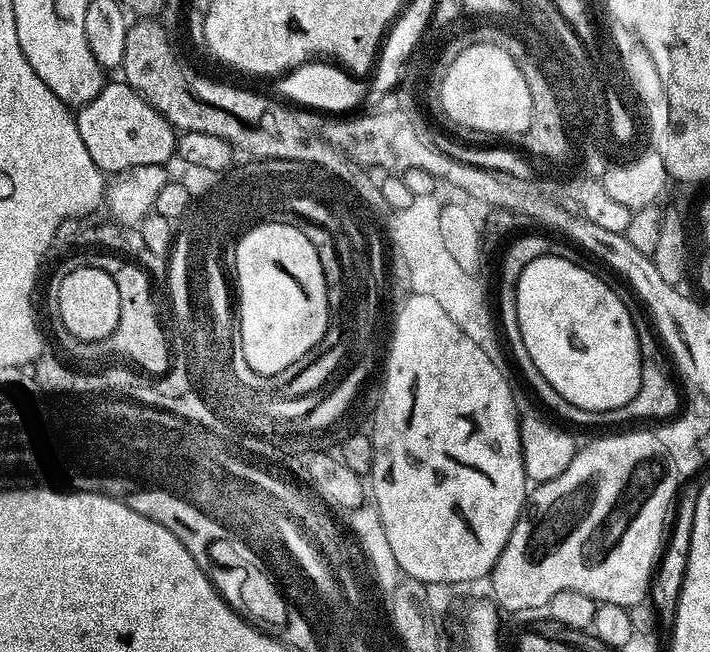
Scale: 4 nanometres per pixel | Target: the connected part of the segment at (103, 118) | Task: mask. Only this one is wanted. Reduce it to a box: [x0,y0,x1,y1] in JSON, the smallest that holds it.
[75,83,177,174]

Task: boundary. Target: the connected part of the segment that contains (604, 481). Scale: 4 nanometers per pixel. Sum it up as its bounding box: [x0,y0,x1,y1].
[490,430,682,612]

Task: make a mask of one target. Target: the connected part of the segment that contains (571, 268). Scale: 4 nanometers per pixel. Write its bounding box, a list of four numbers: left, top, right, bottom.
[517,254,642,412]

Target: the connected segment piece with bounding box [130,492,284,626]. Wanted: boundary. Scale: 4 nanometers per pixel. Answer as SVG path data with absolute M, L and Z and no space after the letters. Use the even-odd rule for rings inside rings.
M136 492L136 496L132 496L130 510L166 526L166 530L170 530L174 538L182 534L184 538L182 546L186 546L194 562L198 562L200 569L207 574L212 585L230 607L253 621L261 620L261 622L256 621L261 625L277 626L284 623L284 604L280 604L280 596L276 596L276 588L268 584L268 576L260 572L260 564L256 564L256 556L252 556L252 552L244 548L244 544L236 544L236 540L232 540L232 536L228 536L224 528L216 528L216 524L212 524L212 520L204 520L204 516L196 512L196 508L188 508L188 504L180 504L180 500L172 500L172 496L164 496L164 492ZM156 496L160 496L160 500L156 500ZM186 520L198 524L202 522L202 538L200 532L198 534L192 530L188 532L186 526L182 526L180 532L180 522L186 524Z

